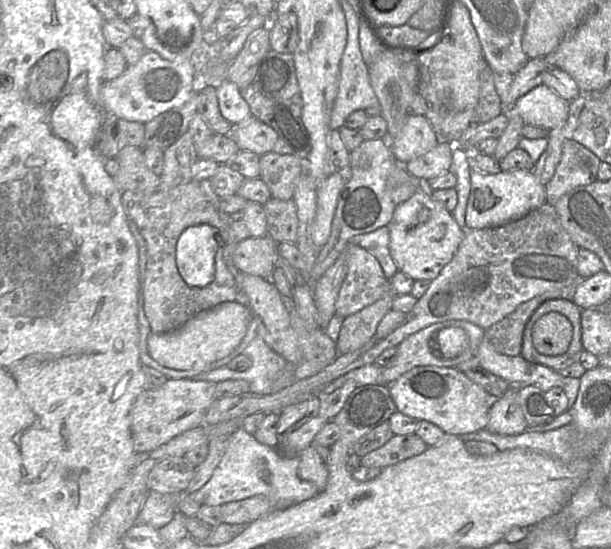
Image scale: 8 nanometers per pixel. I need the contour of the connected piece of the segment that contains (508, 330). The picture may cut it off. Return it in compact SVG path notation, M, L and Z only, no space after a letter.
M578 277L573 283L560 289L545 292L520 304L512 313L501 321L485 329L484 340L494 349L507 356L518 356L521 353L522 338L526 323L536 309L550 299L571 299L576 288L584 278Z

